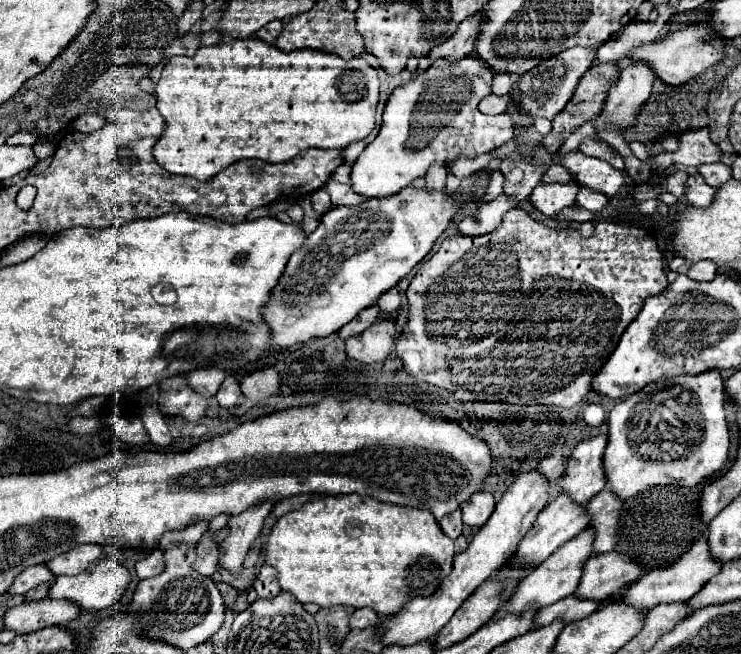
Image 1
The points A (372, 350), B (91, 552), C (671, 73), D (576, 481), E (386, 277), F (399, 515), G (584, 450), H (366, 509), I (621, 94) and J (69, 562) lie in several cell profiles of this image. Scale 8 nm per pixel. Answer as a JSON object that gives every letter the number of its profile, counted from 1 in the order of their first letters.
{"A":1,"B":2,"C":3,"D":4,"E":5,"F":6,"G":4,"H":6,"I":7,"J":2}

